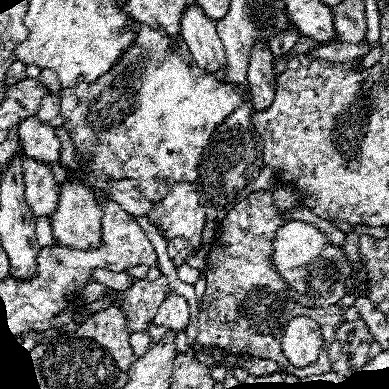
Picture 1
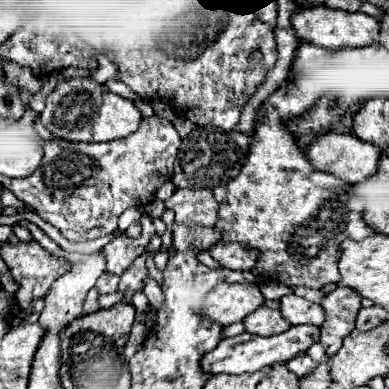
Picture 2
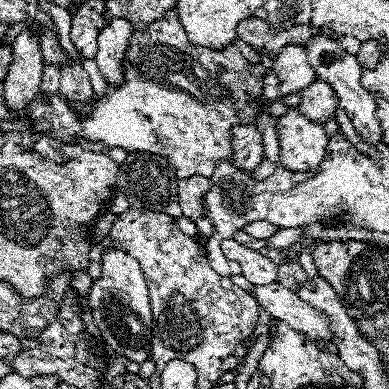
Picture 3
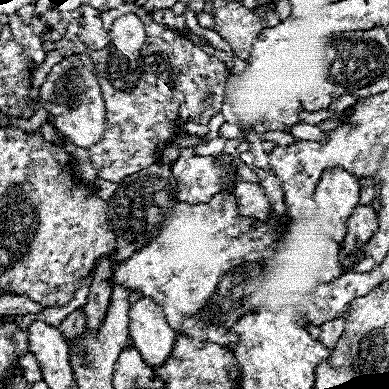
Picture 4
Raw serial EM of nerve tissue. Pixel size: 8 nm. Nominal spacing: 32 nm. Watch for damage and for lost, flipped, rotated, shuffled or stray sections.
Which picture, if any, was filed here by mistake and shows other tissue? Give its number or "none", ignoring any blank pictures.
none

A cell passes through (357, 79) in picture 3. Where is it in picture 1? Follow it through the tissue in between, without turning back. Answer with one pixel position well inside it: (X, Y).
(14, 226)

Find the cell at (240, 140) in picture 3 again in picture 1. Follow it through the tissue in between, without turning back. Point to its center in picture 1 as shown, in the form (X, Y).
(125, 194)

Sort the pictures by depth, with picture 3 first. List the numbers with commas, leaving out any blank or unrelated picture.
3, 2, 4, 1

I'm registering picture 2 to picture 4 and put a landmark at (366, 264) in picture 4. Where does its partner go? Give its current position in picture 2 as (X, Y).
(314, 348)

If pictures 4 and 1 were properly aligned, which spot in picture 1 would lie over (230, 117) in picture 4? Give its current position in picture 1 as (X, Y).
(188, 290)

